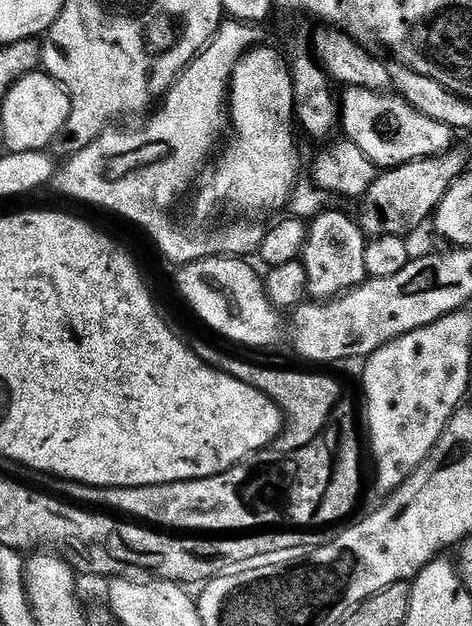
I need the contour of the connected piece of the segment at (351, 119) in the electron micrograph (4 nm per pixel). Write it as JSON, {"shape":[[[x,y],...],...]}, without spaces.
{"shape":[[[346,87],[339,104],[339,124],[345,127],[347,140],[362,151],[378,169],[386,170],[399,167],[400,164],[411,163],[413,160],[427,159],[441,156],[454,147],[454,129],[437,122],[433,118],[425,117],[419,110],[413,108],[396,94],[386,94],[384,91],[373,91],[359,87]]]}

